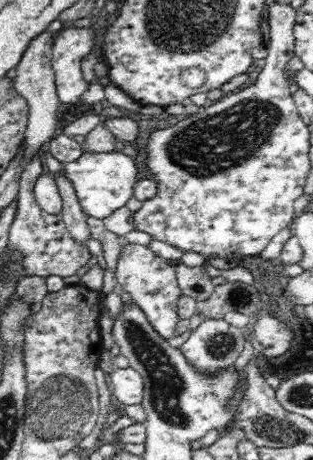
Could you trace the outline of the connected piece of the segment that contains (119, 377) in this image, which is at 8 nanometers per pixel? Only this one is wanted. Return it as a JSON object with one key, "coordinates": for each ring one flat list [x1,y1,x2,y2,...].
{"coordinates":[[132,367,115,368,108,380,112,398,115,403,123,406,141,404,143,401,143,378]]}

